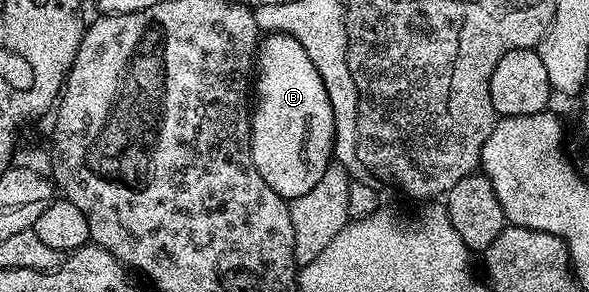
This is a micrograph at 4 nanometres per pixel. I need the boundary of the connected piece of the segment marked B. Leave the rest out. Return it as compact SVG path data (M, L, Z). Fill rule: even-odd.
M271 32L269 35L261 38L256 54L256 104L252 109L252 120L250 122L250 150L252 159L256 163L256 171L260 171L260 179L272 187L282 197L291 199L304 195L320 182L324 171L332 163L332 154L334 151L334 120L332 119L332 105L328 103L328 91L324 91L324 83L320 79L320 73L316 67L312 67L312 59L308 59L308 51L300 47L300 43L289 33Z

